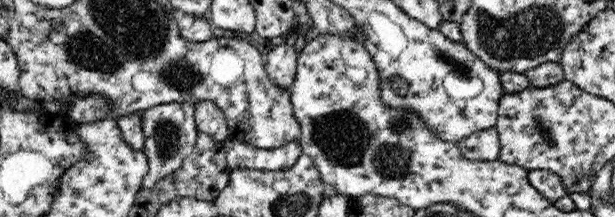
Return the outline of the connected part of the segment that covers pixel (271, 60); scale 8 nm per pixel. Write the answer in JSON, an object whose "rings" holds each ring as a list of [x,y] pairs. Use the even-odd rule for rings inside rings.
{"rings":[[[283,43],[265,56],[265,70],[277,87],[289,90],[294,85],[298,55],[292,46]]]}

